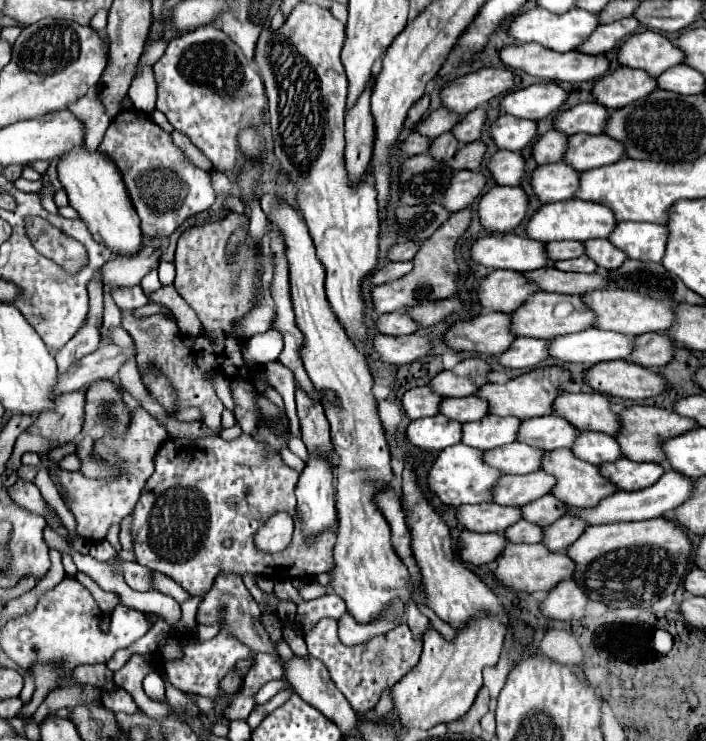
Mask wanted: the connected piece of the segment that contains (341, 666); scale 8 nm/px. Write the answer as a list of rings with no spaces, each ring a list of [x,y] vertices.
[[[332,618],[320,620],[304,638],[308,640],[308,648],[314,648],[314,656],[324,660],[338,690],[346,696],[352,708],[362,714],[372,710],[378,704],[380,694],[388,686],[394,686],[402,678],[402,674],[408,674],[414,668],[422,650],[422,642],[414,640],[406,624],[398,626],[398,646],[388,646],[390,642],[386,640],[386,636],[376,636],[370,642],[358,644],[358,646],[344,646],[338,640],[336,620]]]

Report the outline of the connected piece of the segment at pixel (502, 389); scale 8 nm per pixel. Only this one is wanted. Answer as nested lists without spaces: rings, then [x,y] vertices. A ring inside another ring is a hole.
[[[558,366],[552,368],[536,368],[528,374],[522,374],[518,378],[508,380],[506,384],[484,384],[482,390],[478,390],[478,398],[484,398],[488,402],[490,414],[496,416],[516,416],[520,420],[534,418],[534,416],[546,416],[550,414],[550,404],[560,394],[560,384],[568,382],[570,374]]]

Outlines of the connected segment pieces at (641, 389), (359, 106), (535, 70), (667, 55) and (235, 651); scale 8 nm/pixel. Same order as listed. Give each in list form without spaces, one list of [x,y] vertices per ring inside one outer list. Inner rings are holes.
[[[628,360],[594,364],[584,370],[582,378],[592,390],[624,400],[644,400],[666,390],[666,382],[660,374]]]
[[[370,80],[366,84],[366,90],[362,96],[358,96],[356,104],[346,110],[346,168],[352,178],[352,182],[358,182],[362,174],[366,172],[370,160],[372,160],[372,150],[374,150],[374,118],[370,114],[370,94],[372,94],[372,84]]]
[[[536,42],[504,46],[500,50],[500,60],[508,68],[522,70],[530,76],[544,78],[544,80],[550,80],[550,82],[592,82],[592,80],[602,78],[608,72],[608,60],[604,56],[590,56],[590,54],[582,54],[582,52],[576,52],[576,50],[572,50],[572,52],[552,52],[552,50],[546,50],[544,46],[538,46]]]
[[[652,30],[632,34],[618,50],[618,62],[628,68],[640,68],[650,76],[662,74],[670,66],[682,64],[682,52],[664,36]]]
[[[218,632],[216,638],[206,640],[206,642],[194,642],[194,640],[182,640],[180,636],[175,636],[178,644],[182,642],[182,652],[184,658],[178,662],[164,662],[164,674],[166,678],[180,690],[184,692],[192,692],[192,694],[200,694],[200,696],[208,696],[208,698],[216,698],[220,694],[220,680],[234,670],[234,664],[238,660],[244,660],[250,656],[250,648],[246,644],[242,644],[240,640],[236,640],[232,634],[228,632]]]

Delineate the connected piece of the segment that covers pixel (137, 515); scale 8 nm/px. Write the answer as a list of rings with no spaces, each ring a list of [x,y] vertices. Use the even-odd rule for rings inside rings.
[[[242,434],[240,438],[228,442],[218,438],[200,438],[200,450],[184,450],[184,438],[168,438],[154,456],[156,470],[148,478],[138,506],[134,508],[132,522],[132,538],[134,552],[138,564],[154,568],[178,584],[188,588],[202,586],[200,580],[216,580],[221,572],[266,575],[278,578],[280,574],[288,574],[288,578],[306,578],[318,576],[332,568],[332,548],[336,542],[336,534],[322,534],[318,542],[306,546],[302,542],[302,524],[296,512],[294,488],[298,480],[298,472],[288,468],[280,454],[268,452],[266,444],[256,442],[250,434]],[[288,512],[292,516],[295,530],[290,546],[286,546],[278,554],[264,554],[254,544],[254,534],[272,514]]]

